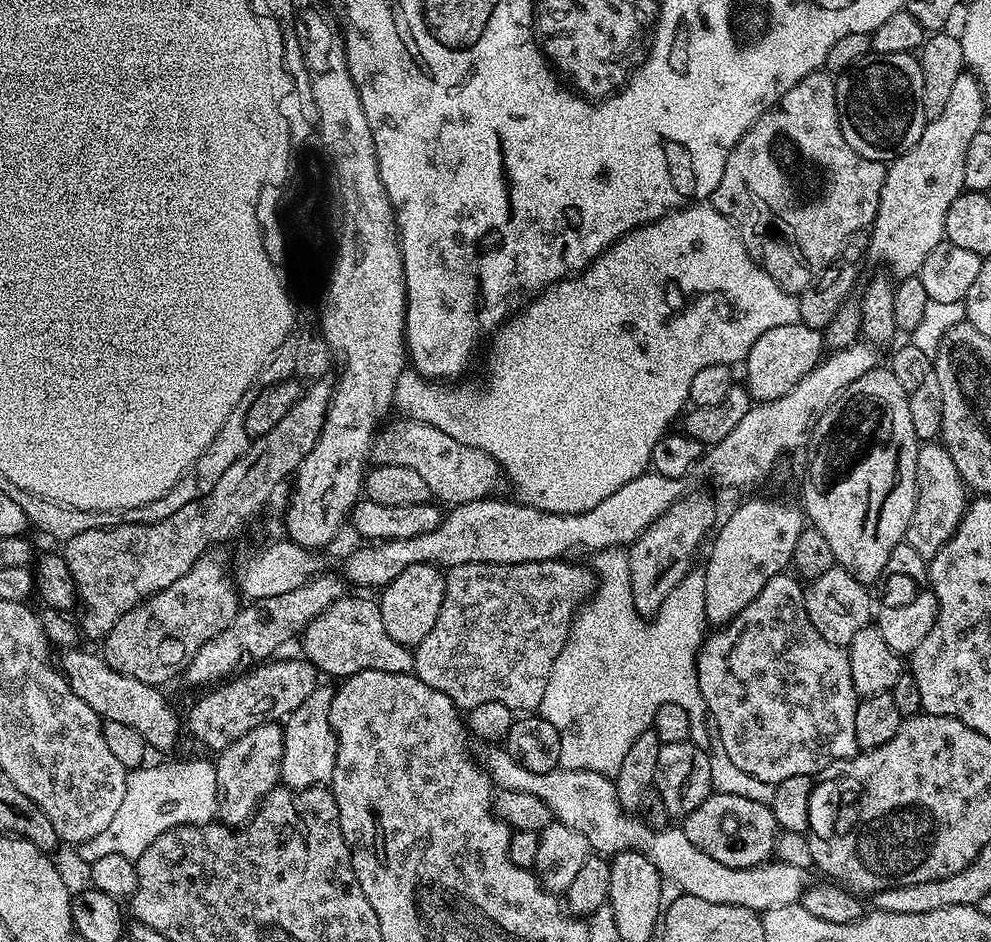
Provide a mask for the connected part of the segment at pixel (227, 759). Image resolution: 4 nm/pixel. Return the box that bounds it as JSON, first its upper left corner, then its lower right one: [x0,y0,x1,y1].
[216,722,284,826]

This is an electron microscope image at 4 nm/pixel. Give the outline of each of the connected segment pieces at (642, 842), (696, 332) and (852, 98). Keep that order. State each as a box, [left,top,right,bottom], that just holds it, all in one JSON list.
[[486,746,810,914],[428,202,800,514],[836,52,926,162]]

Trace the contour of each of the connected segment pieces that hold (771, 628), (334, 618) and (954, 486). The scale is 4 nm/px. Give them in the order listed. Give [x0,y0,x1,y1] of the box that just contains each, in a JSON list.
[[696,574,858,785],[303,594,414,678],[907,442,970,558]]

